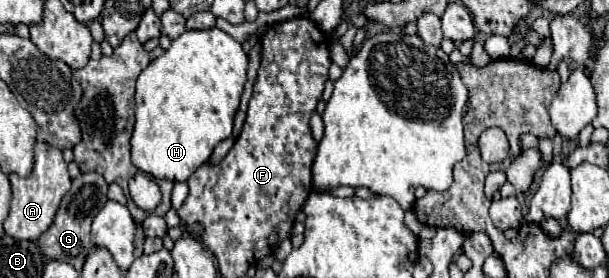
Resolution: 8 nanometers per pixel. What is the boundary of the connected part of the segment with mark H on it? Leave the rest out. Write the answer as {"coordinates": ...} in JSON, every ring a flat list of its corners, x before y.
{"coordinates":[[217,27,207,31,185,31,179,35,171,47,151,61,137,77,135,129,131,135,133,165,155,179,187,181,209,159,215,145,231,135,243,85,247,81,247,65,249,59,241,43]]}

